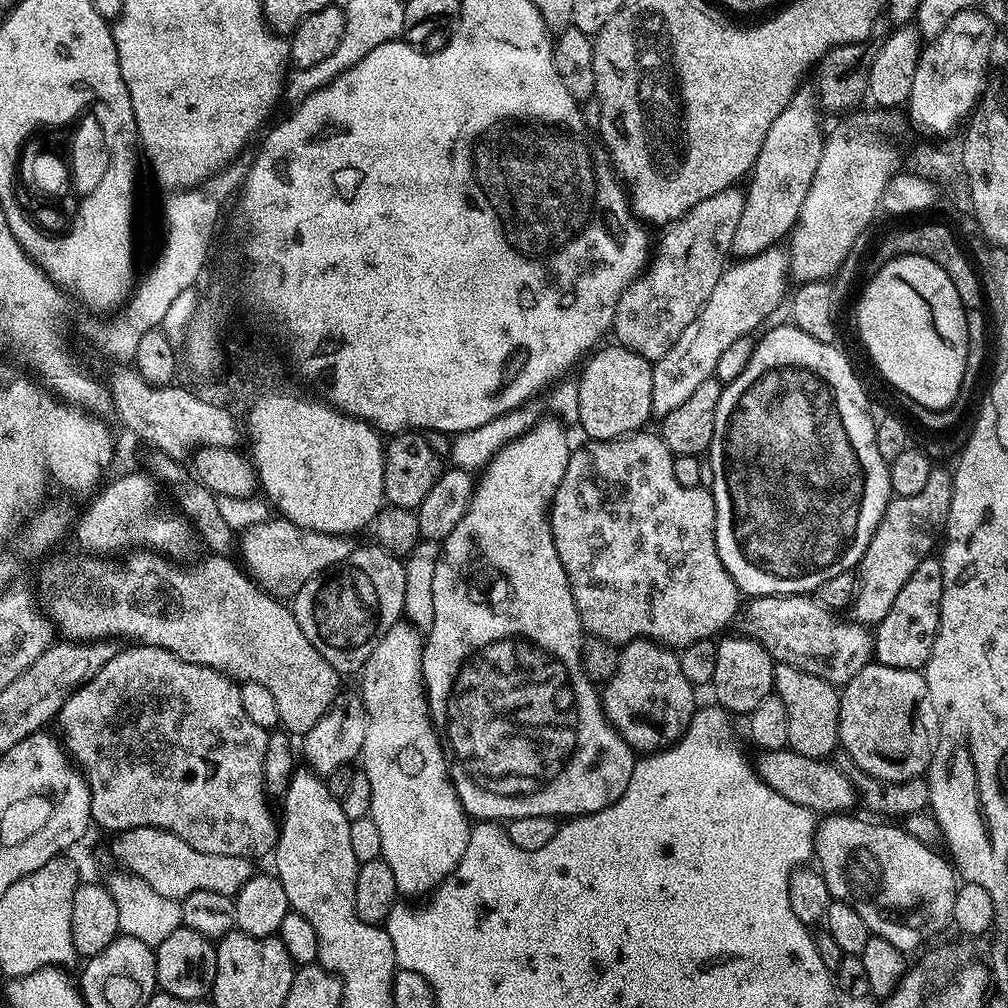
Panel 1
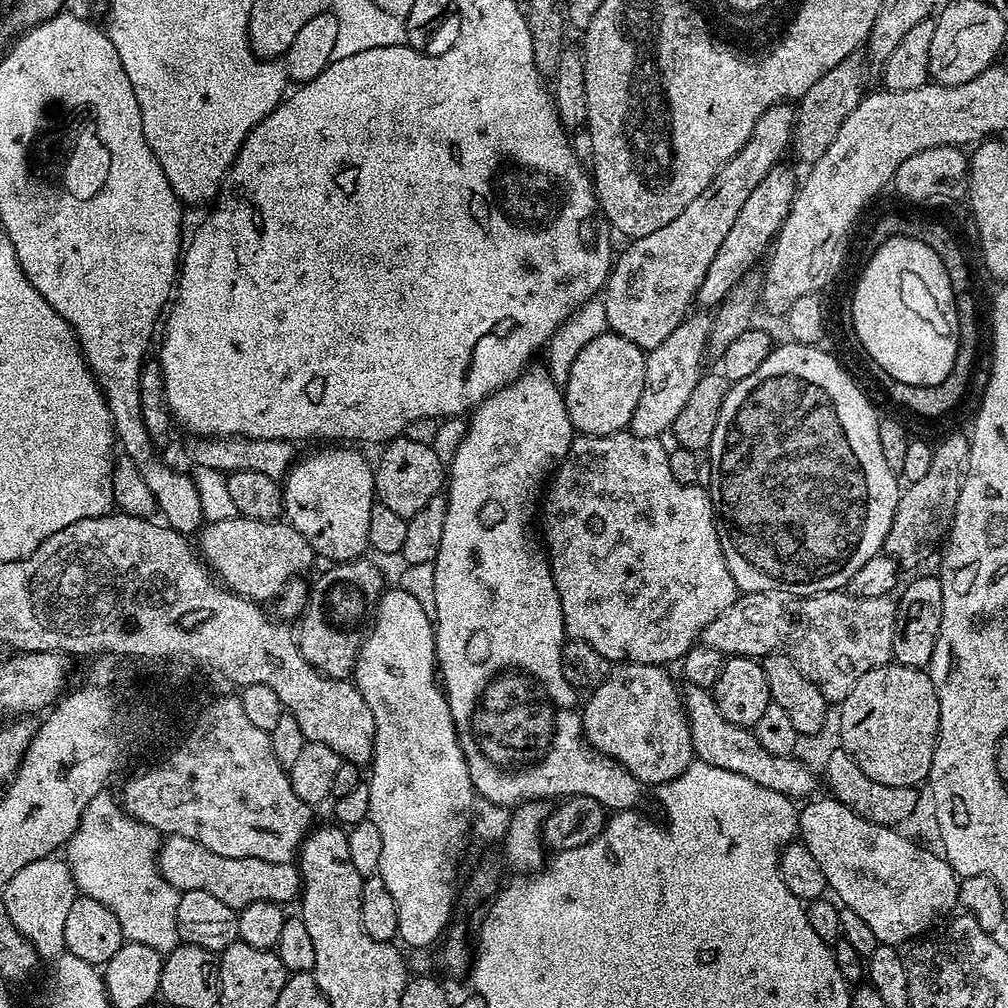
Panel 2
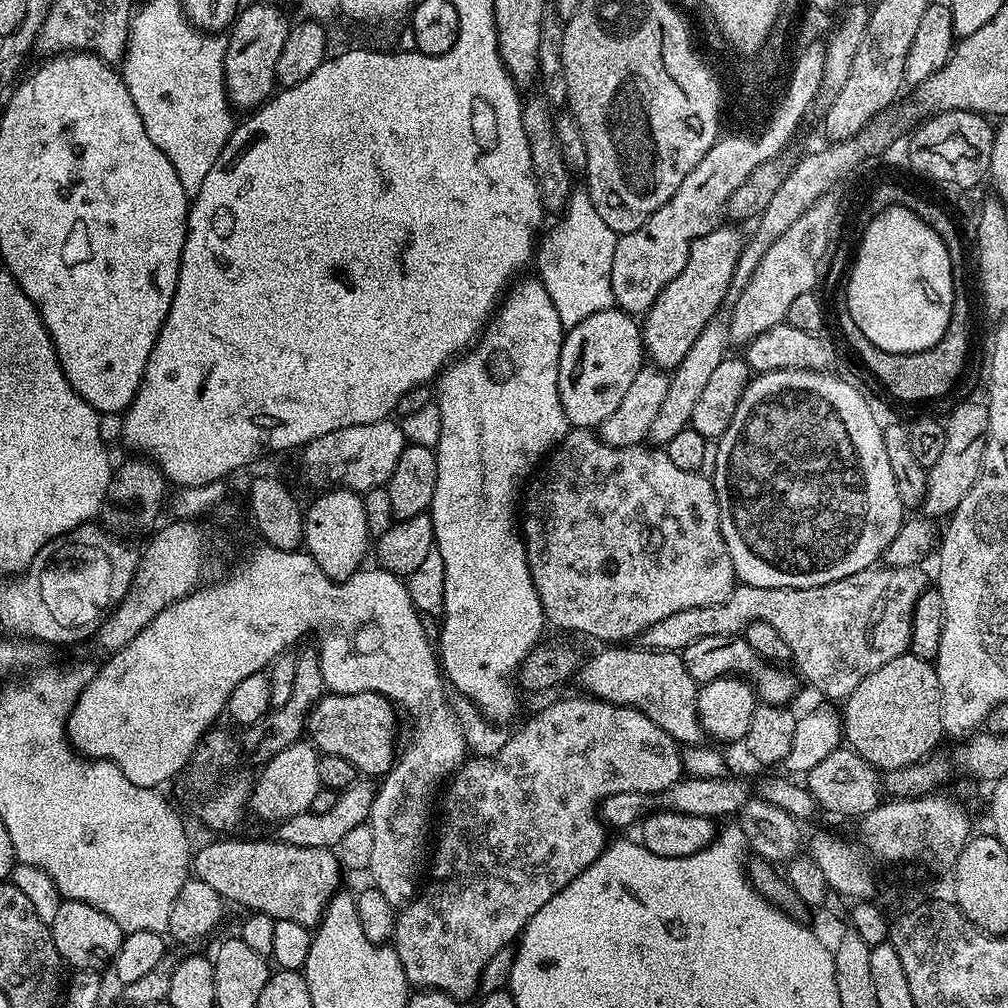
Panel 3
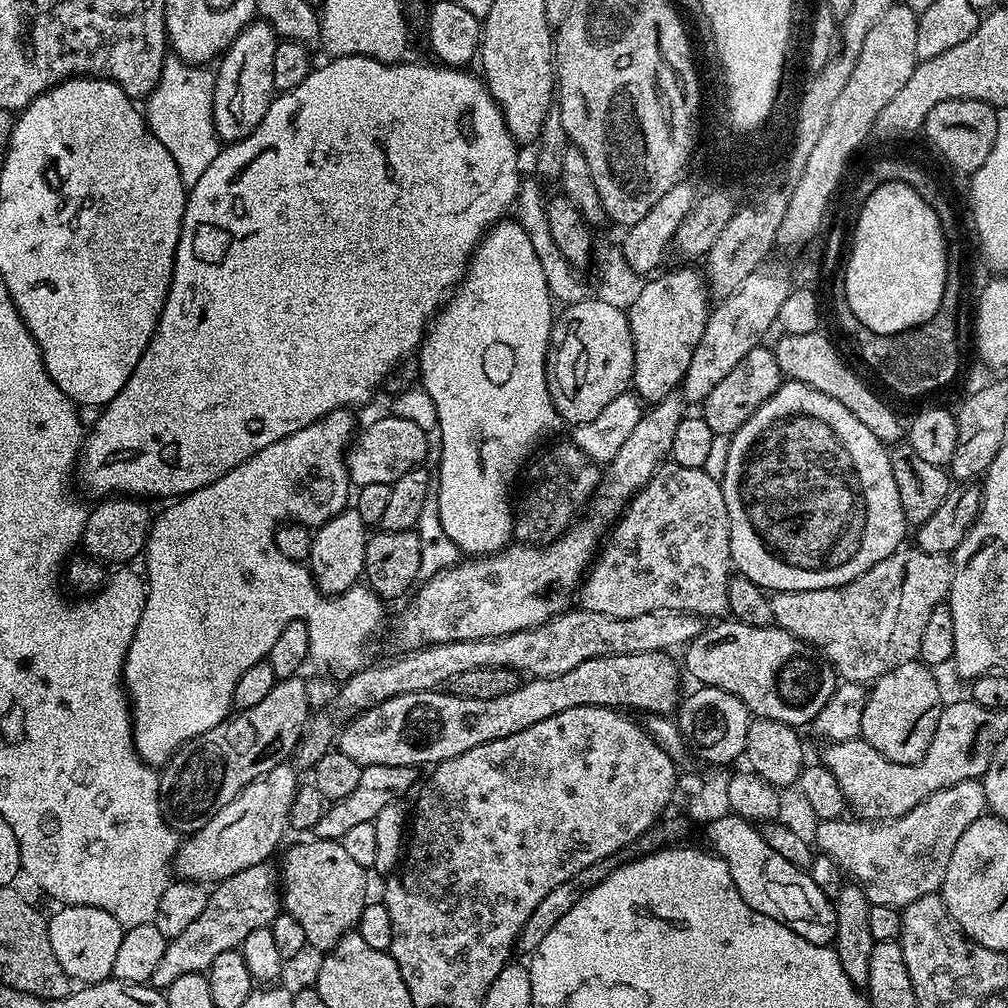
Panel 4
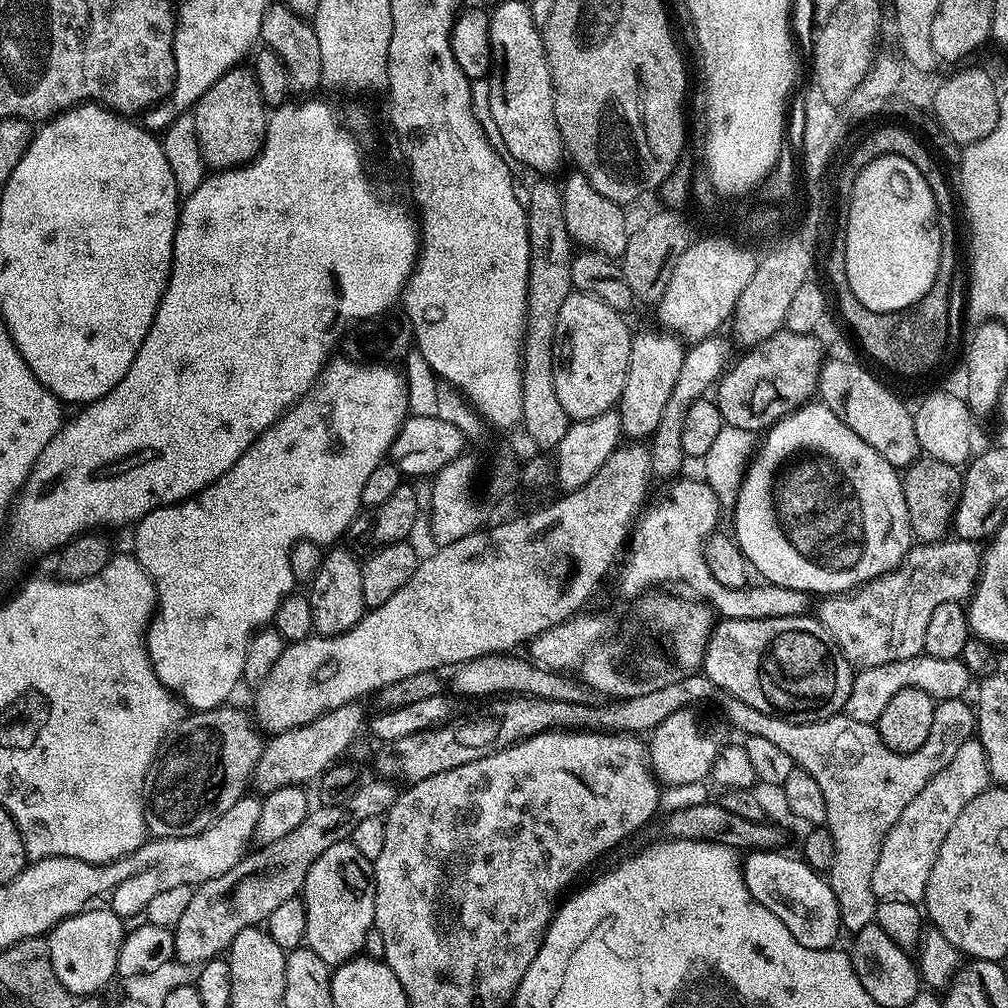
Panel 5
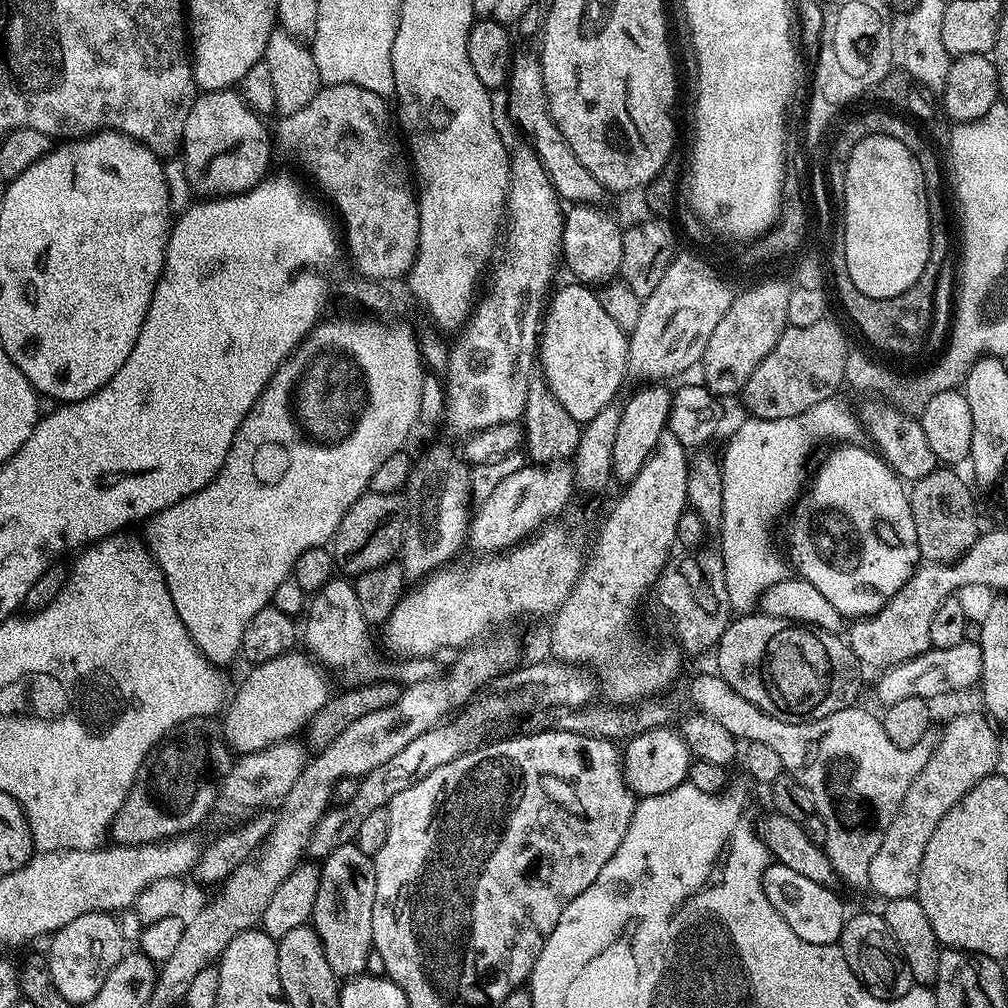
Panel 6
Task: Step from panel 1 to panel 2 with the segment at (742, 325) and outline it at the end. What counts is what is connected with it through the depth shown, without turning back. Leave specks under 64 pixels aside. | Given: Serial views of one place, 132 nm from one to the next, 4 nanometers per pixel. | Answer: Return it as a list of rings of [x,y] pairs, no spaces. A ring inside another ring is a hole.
[[[689,314],[676,327],[674,334],[662,342],[662,346],[654,346],[645,355],[644,389],[628,423],[628,428],[635,436],[660,438],[671,429],[674,418],[678,418],[682,406],[686,406],[686,401],[690,399],[690,390],[694,390],[701,378],[700,363],[706,360],[706,345],[711,329],[712,321],[707,315]]]

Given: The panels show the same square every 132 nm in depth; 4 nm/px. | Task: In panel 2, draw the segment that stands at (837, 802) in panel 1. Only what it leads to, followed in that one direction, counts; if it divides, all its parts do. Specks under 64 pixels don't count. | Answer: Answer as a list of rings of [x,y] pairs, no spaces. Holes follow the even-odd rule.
[[[685,687],[682,703],[688,723],[692,725],[692,750],[696,760],[706,762],[710,766],[718,766],[722,770],[730,770],[734,774],[742,774],[750,778],[750,782],[766,786],[789,798],[804,796],[815,786],[816,780],[812,777],[811,770],[802,761],[796,760],[795,755],[770,754],[770,750],[766,750],[762,742],[758,742],[753,729],[726,722],[709,689]]]

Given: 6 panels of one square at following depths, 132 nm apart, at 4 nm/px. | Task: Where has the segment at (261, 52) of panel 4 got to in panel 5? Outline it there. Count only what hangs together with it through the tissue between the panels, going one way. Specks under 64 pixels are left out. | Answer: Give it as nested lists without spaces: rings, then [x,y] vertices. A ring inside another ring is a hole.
[[[237,66],[222,74],[222,78],[200,96],[194,109],[200,149],[205,165],[212,170],[241,167],[251,162],[264,144],[270,112],[255,71],[244,67]]]

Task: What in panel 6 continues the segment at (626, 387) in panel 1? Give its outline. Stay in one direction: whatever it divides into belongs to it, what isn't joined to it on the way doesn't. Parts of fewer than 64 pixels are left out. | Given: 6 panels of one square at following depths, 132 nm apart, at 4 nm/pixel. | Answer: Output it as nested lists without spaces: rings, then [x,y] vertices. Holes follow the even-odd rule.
[[[579,282],[571,283],[556,293],[553,291],[547,301],[542,316],[542,331],[538,336],[538,368],[566,414],[575,420],[587,422],[594,418],[594,414],[602,414],[602,410],[615,401],[612,399],[624,384],[624,376],[628,372],[628,336],[606,315],[606,310],[602,310],[591,287]]]

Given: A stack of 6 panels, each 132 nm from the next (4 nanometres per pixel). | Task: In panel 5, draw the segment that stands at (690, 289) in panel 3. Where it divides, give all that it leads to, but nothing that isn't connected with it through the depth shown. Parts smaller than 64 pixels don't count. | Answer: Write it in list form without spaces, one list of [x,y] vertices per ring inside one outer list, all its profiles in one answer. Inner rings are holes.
[[[637,331],[630,346],[630,366],[626,370],[626,386],[622,386],[618,411],[624,436],[636,442],[650,438],[654,430],[658,430],[662,409],[666,407],[678,373],[682,371],[685,345],[672,332],[660,331],[662,332]]]

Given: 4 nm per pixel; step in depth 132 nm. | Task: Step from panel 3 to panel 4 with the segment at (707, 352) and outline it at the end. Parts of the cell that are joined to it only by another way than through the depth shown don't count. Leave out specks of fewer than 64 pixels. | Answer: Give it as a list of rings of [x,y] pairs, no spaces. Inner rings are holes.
[[[673,394],[651,405],[641,415],[638,426],[634,426],[634,431],[626,438],[622,450],[618,450],[618,454],[614,454],[614,458],[607,465],[599,486],[592,493],[586,515],[569,524],[563,536],[557,536],[547,546],[537,546],[532,542],[512,542],[499,552],[461,559],[452,567],[442,569],[430,579],[423,581],[415,589],[411,597],[413,600],[405,606],[404,613],[396,620],[396,644],[401,648],[399,651],[405,654],[430,647],[432,644],[509,636],[511,632],[536,628],[548,620],[553,620],[560,613],[569,611],[606,533],[620,519],[632,497],[648,485],[652,475],[671,457],[674,434],[677,433],[678,424],[686,417],[684,407],[686,401],[683,395]]]

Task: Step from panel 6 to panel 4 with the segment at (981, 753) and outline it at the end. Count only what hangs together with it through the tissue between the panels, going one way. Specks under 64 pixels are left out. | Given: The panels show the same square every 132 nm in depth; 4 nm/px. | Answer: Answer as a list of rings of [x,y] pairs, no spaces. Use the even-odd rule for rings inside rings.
[[[979,779],[963,780],[930,794],[930,798],[926,798],[921,804],[914,806],[914,810],[897,820],[871,824],[859,818],[841,818],[820,822],[814,844],[823,855],[834,858],[841,873],[848,875],[849,872],[852,875],[849,877],[860,885],[872,905],[881,904],[902,910],[907,904],[914,902],[914,898],[939,893],[946,866],[950,866],[950,854],[954,854],[954,846],[958,846],[958,838],[962,838],[970,822],[985,815],[985,812],[983,783]]]

